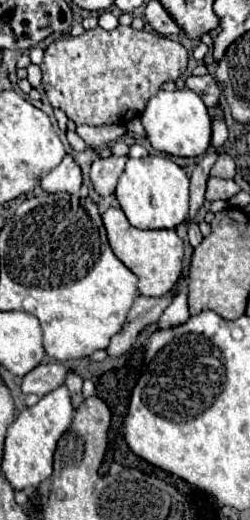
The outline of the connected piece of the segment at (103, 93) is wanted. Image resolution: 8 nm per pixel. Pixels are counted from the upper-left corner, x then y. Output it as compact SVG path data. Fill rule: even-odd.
M118 25L112 31L100 27L86 31L80 37L62 37L46 47L42 69L42 89L52 107L62 109L76 125L126 125L138 117L148 99L156 95L166 81L176 81L188 65L188 53L170 37L162 37L154 31L138 31L134 27Z

